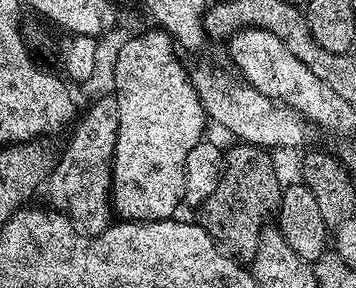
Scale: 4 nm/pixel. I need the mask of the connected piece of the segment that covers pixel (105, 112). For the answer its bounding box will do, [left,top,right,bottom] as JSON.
[47,95,117,234]

